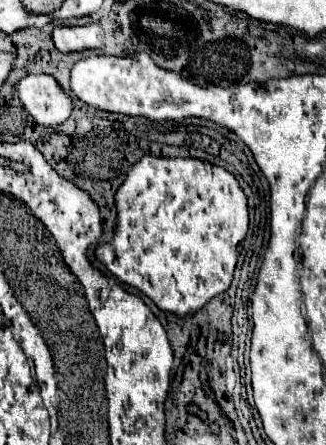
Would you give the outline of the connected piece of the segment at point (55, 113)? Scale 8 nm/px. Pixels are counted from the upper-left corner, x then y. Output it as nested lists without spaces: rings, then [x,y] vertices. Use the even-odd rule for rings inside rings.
[[[28,74],[18,82],[18,98],[40,126],[60,126],[72,114],[72,100],[48,74]]]

